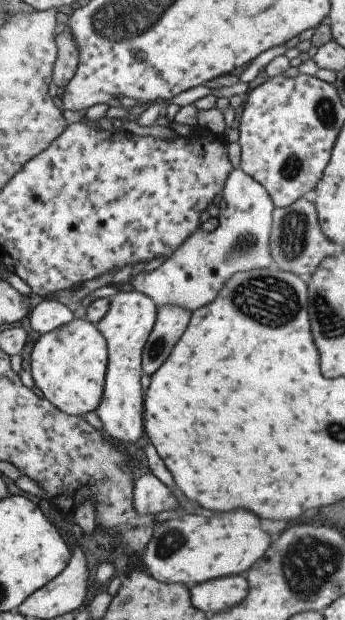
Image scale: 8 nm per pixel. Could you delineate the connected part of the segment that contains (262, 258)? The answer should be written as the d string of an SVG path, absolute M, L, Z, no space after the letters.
M233 168L227 175L225 184L221 189L226 207L218 211L218 224L210 232L202 232L197 229L189 235L169 258L166 258L160 266L149 273L139 273L134 279L127 283L114 285L118 290L134 289L147 295L156 307L158 306L180 306L189 312L210 303L220 288L236 271L248 271L252 267L268 267L272 263L268 247L271 230L271 213L275 208L266 190L254 181L249 175L242 173L242 170Z

